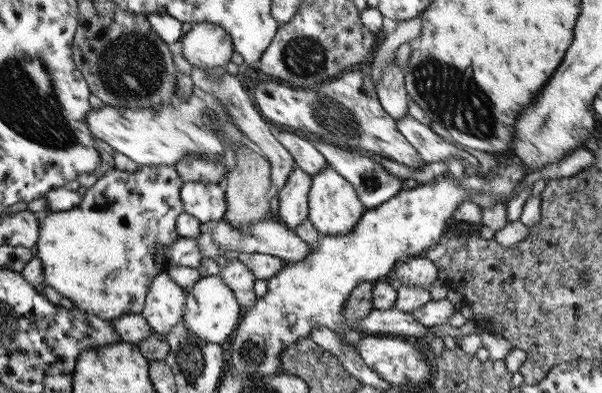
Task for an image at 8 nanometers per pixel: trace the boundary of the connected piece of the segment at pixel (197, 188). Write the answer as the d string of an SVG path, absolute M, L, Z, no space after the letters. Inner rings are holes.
M202 182L182 183L180 199L183 214L195 218L200 224L219 221L227 208L224 201L224 186Z

